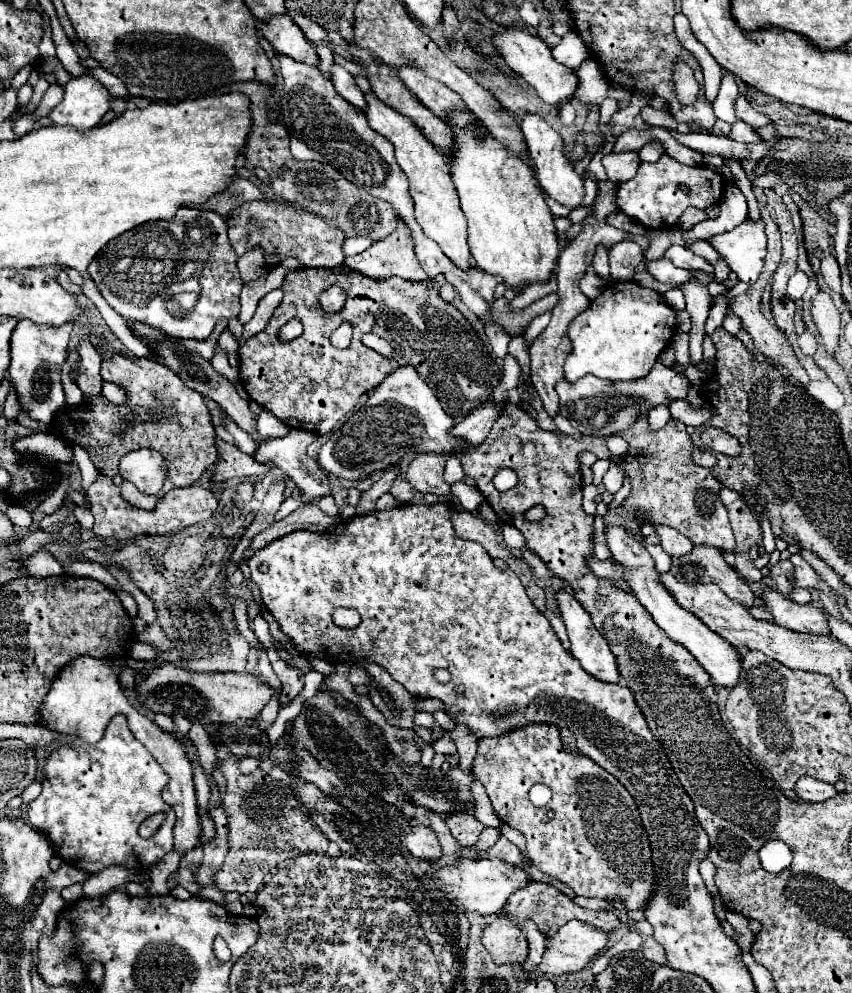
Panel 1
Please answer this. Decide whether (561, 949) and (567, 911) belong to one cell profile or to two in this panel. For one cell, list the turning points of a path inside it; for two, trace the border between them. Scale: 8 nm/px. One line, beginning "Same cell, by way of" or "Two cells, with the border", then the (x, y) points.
Two cells, with the border (549, 939), (549, 937), (554, 937), (564, 924), (572, 920), (585, 922), (609, 933)

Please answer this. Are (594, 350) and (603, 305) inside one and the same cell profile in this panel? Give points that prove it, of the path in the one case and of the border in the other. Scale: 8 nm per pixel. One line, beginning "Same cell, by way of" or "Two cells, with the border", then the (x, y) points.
Same cell, by way of (606, 328)

